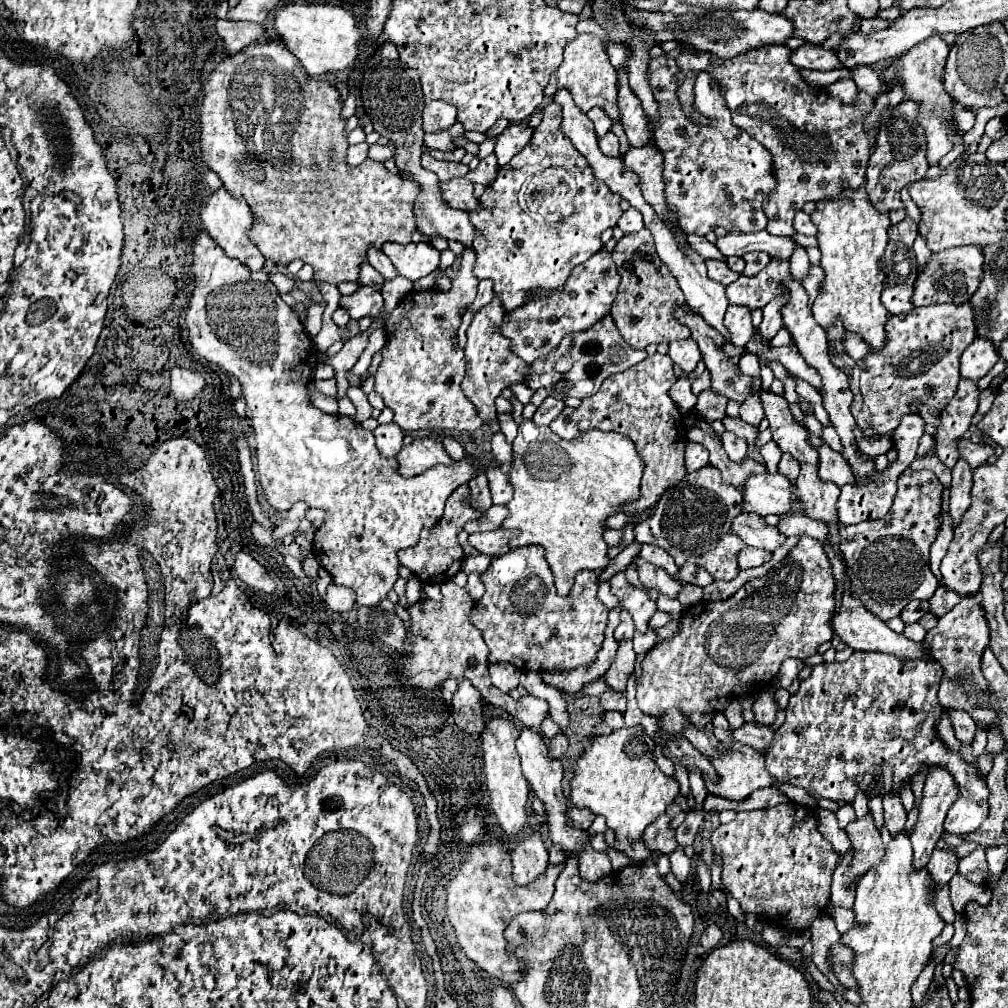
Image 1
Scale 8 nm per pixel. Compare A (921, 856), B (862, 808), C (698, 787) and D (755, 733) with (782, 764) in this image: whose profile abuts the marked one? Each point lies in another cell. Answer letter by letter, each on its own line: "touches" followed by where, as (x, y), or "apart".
A: touches (957, 790)
B: touches (855, 793)
C: apart
D: touches (772, 742)

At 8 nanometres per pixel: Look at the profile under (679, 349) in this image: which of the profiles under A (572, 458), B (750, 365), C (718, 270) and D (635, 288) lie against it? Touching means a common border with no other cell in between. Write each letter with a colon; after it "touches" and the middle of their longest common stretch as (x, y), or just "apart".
A: apart
B: apart
C: apart
D: touches (679, 339)

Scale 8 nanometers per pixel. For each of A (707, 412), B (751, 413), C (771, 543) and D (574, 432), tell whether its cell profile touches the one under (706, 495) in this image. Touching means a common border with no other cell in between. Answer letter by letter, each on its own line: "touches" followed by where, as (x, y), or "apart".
A: apart
B: apart
C: touches (733, 519)
D: touches (669, 488)

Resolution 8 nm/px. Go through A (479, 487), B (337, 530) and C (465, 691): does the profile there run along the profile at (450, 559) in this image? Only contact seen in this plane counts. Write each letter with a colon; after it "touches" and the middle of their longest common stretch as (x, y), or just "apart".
A: touches (471, 499)
B: touches (428, 528)
C: apart

